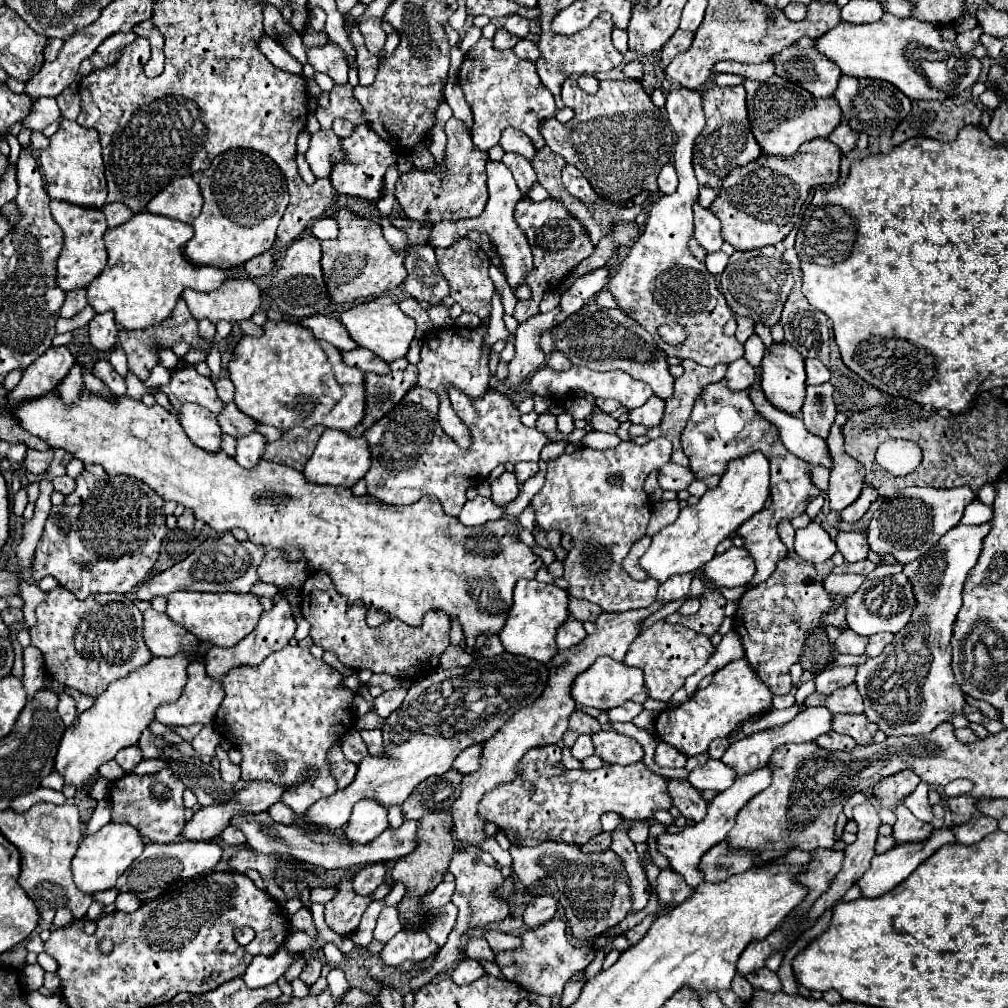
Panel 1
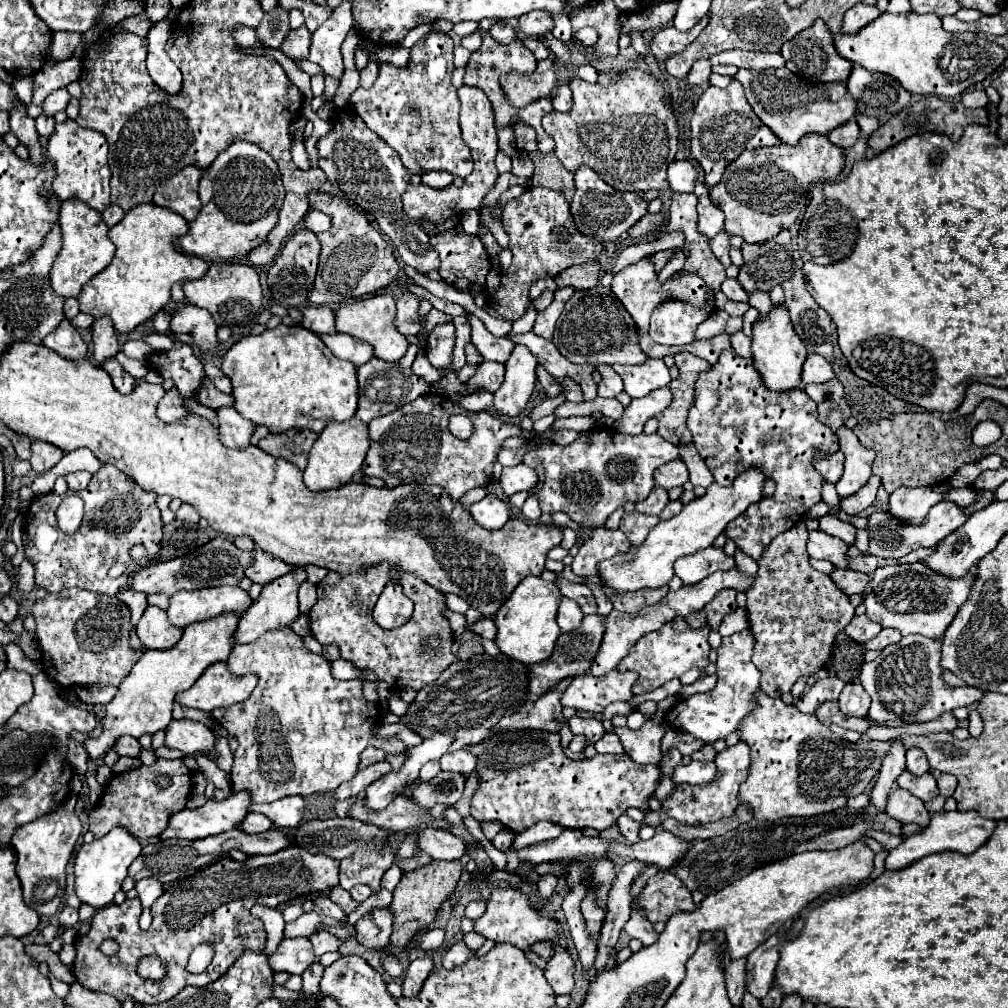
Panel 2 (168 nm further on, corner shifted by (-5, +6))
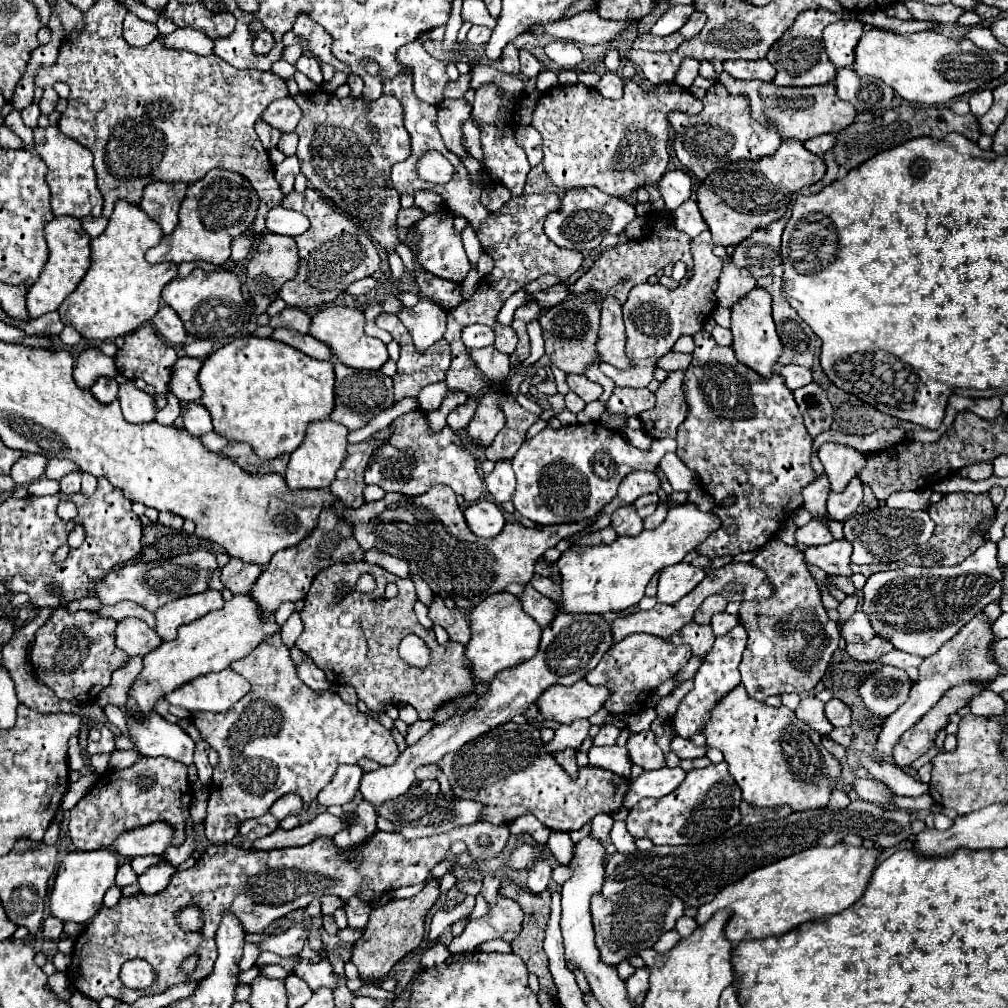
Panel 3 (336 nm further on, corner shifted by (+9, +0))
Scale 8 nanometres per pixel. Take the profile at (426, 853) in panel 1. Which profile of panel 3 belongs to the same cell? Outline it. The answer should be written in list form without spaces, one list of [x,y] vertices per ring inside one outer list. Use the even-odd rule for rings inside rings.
[[[430,878],[426,880],[420,894],[406,900],[392,898],[382,908],[372,910],[370,924],[366,926],[362,938],[354,944],[354,952],[352,952],[352,962],[362,978],[382,978],[402,956],[418,948],[418,944],[424,938],[424,918],[438,898],[440,898],[440,880]]]

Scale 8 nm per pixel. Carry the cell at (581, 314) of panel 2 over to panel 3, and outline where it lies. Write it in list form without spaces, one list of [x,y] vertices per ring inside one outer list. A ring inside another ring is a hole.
[[[594,290],[582,292],[578,296],[570,296],[562,300],[560,304],[548,308],[540,316],[540,326],[546,342],[546,356],[552,360],[552,364],[566,374],[584,374],[588,366],[600,364],[598,354],[598,330],[600,330],[600,302],[598,294]]]

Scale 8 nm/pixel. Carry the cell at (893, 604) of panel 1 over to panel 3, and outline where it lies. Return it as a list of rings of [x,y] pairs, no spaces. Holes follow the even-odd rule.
[[[984,540],[974,554],[956,566],[906,566],[902,570],[876,572],[866,580],[862,610],[868,614],[874,632],[890,640],[896,650],[926,658],[950,640],[974,612],[1000,598],[1002,572],[996,564],[996,552],[996,542]]]

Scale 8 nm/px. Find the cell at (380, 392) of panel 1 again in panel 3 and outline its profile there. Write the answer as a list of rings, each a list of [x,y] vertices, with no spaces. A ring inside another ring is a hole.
[[[334,362],[336,372],[336,388],[334,388],[334,402],[336,408],[330,414],[330,420],[344,424],[348,430],[364,428],[374,416],[394,406],[394,384],[392,378],[384,376],[380,370],[358,370]]]

